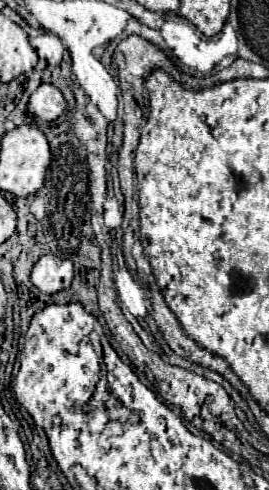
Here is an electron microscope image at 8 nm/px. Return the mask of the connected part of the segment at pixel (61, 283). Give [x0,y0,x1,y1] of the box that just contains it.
[31,255,73,295]

